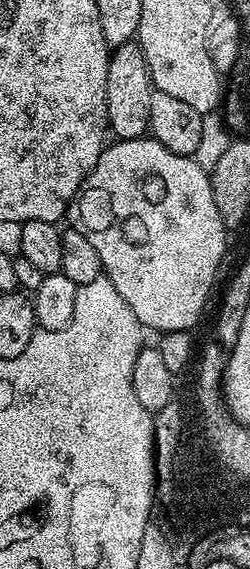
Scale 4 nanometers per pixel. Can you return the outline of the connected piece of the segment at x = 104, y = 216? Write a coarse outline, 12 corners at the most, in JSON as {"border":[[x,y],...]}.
{"border":[[111,141],[69,229],[147,331],[194,328],[226,254],[209,173]]}

